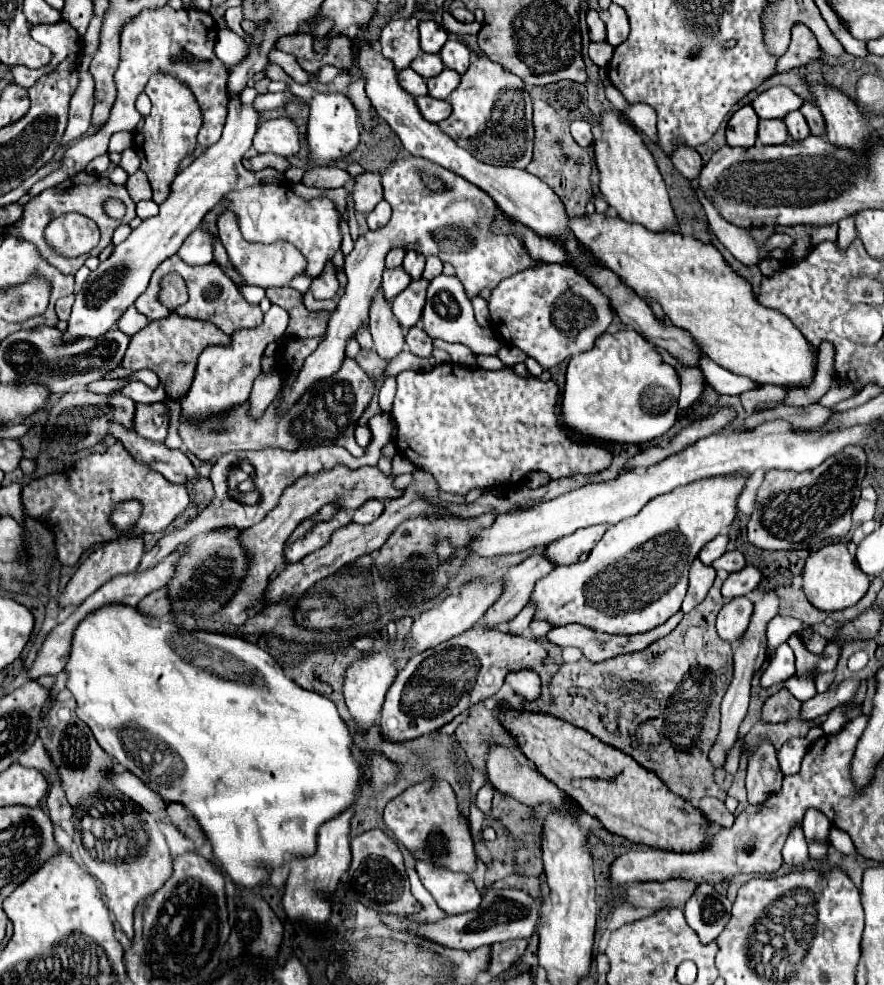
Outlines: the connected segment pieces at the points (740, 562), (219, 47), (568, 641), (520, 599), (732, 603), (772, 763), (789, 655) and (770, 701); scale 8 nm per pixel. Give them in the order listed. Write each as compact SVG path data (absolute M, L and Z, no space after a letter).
M726 551L722 557L718 557L712 563L714 569L724 569L728 573L740 571L740 569L744 569L744 565L746 565L746 559L744 559L744 555L740 551Z
M224 19L218 21L218 27L220 29L218 29L218 39L216 39L214 53L216 53L216 57L222 63L226 63L228 67L232 67L232 65L240 63L248 55L248 43L242 37L238 37L236 33L228 31L224 27Z
M678 611L676 615L672 615L664 625L658 625L654 627L652 631L646 631L646 633L638 633L638 635L608 635L608 633L598 633L594 629L586 629L586 625L578 625L578 623L572 623L572 625L564 625L564 627L554 627L546 639L552 641L554 645L558 647L578 647L586 659L590 661L606 661L606 659L612 659L612 657L618 657L618 655L624 655L624 653L634 653L634 651L642 651L646 649L650 643L658 641L660 637L668 635L682 619L682 611Z
M536 553L524 559L520 565L512 567L504 575L504 593L502 597L486 611L480 625L496 627L500 621L510 621L520 613L520 609L530 601L534 585L540 577L548 575L556 565L544 555Z
M738 597L738 599L726 601L716 619L718 635L728 643L738 641L750 623L752 609L754 609L754 605L748 597Z
M766 741L762 743L748 761L746 773L746 789L748 789L748 803L760 805L770 797L770 793L778 793L782 789L782 771L778 769L776 749Z
M782 643L774 657L770 657L766 671L762 673L762 687L770 687L774 683L784 683L786 679L790 679L796 673L796 665L794 665L794 651L790 649L788 643Z
M780 689L776 695L768 697L762 707L762 721L766 723L782 723L788 719L796 719L796 713L800 711L800 701L790 695L788 689Z

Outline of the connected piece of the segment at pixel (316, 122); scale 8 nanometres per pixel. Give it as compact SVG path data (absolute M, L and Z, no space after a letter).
M270 63L264 70L271 81L288 83L290 91L304 99L310 105L310 121L308 121L308 147L310 147L310 161L320 167L328 167L340 158L348 155L358 146L360 131L358 131L358 111L354 109L352 101L344 93L318 93L312 89L310 83L296 83L284 70L275 63Z

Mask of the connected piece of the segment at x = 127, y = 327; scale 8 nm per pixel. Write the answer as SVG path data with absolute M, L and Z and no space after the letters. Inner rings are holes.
M130 307L130 309L122 315L122 319L118 321L118 329L120 329L122 333L126 333L126 335L134 335L134 333L140 331L146 323L148 323L148 319L146 319L142 313L138 313L134 307Z

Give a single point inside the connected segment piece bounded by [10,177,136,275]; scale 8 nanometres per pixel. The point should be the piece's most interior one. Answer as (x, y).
(85, 197)

